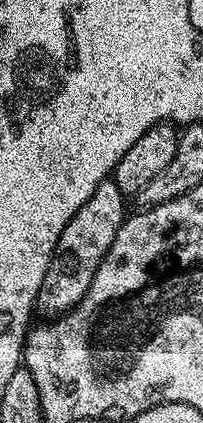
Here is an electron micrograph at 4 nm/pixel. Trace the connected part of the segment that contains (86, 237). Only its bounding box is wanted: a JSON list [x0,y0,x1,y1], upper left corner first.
[37,178,127,314]

